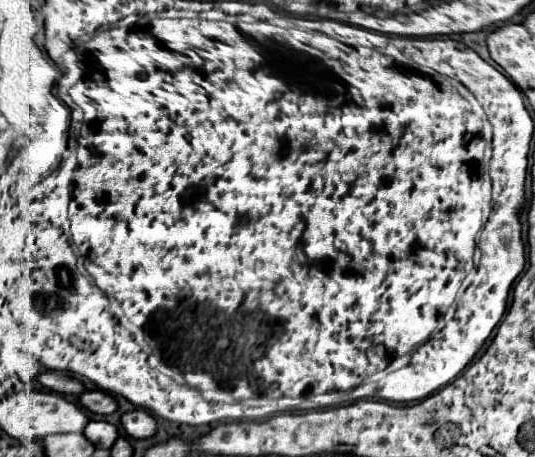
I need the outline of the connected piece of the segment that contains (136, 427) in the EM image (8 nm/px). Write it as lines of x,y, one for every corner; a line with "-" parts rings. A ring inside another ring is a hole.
134,409
122,415
122,427
134,439
148,439
156,435
156,421
144,409

